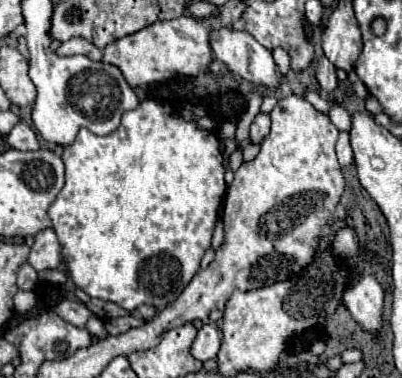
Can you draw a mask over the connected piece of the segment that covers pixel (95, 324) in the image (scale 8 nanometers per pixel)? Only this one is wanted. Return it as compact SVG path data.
M91 316L91 318L89 318L89 322L87 322L87 330L89 330L93 336L101 338L101 340L105 340L105 338L109 336L109 334L107 334L107 330L105 330L103 320L99 320L97 316Z

